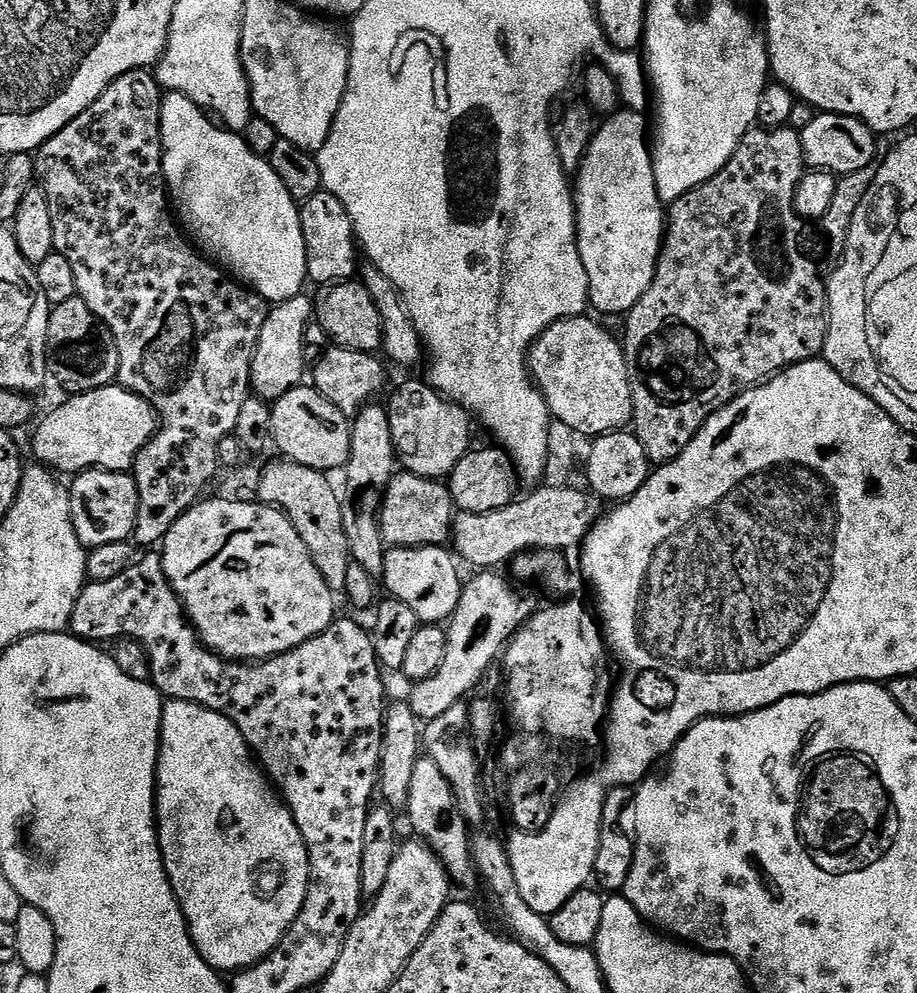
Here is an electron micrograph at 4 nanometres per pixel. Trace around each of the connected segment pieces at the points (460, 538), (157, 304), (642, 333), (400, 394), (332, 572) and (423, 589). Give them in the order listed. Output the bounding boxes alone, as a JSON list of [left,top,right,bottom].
[[451,486,601,570],[35,71,270,546],[622,126,828,466],[387,380,474,481],[254,458,354,594],[382,546,462,626]]

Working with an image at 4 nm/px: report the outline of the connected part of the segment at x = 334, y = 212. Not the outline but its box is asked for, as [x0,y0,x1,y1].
[300,191,358,286]

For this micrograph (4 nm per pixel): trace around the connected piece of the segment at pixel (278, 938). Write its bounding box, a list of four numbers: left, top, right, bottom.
[156,699,312,974]

